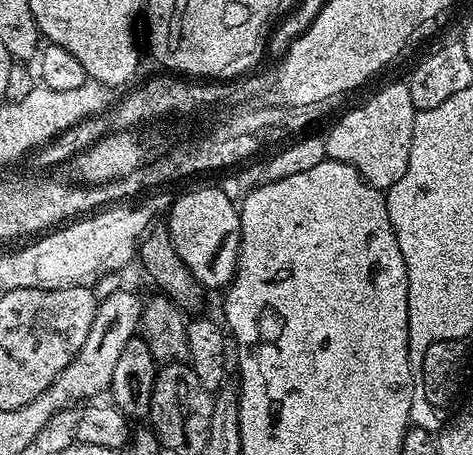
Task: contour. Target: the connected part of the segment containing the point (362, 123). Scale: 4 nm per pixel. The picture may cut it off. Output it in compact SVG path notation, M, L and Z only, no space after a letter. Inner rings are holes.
M404 80L383 86L370 101L337 117L342 116L334 123L333 130L323 137L326 158L355 167L367 184L388 191L396 181L403 179L407 159L411 159L414 112L411 91Z

